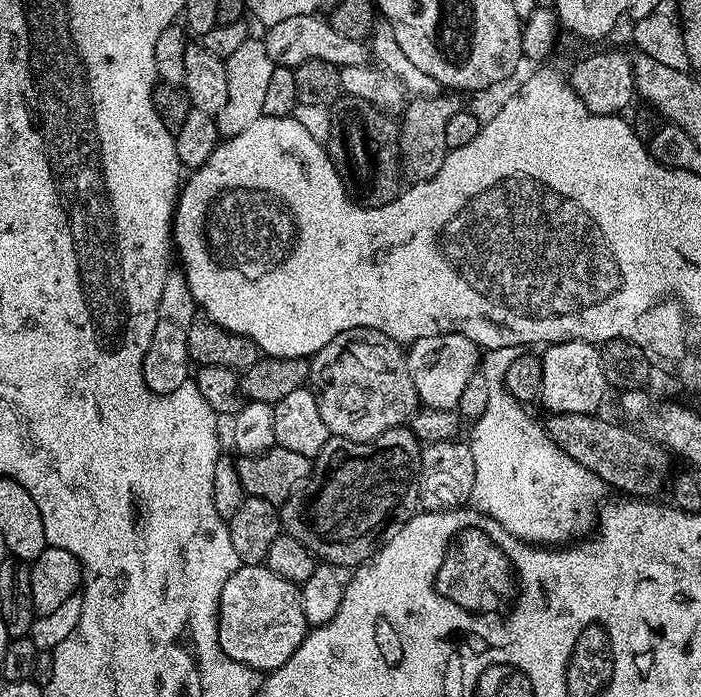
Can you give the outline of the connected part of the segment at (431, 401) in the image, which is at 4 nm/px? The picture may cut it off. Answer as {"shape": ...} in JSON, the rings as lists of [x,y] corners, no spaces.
{"shape":[[[441,332],[438,336],[427,336],[421,340],[415,340],[413,344],[407,345],[406,355],[408,357],[408,369],[410,378],[414,378],[414,388],[418,394],[421,405],[425,408],[437,408],[443,412],[451,412],[459,406],[459,399],[464,392],[469,391],[468,384],[477,375],[482,364],[482,349],[470,338],[466,338],[457,332]]]}

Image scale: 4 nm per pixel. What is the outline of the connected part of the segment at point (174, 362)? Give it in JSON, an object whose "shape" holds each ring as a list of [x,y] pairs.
{"shape":[[[169,271],[166,286],[162,286],[162,298],[158,302],[158,314],[156,315],[150,350],[146,350],[146,358],[144,359],[144,385],[154,394],[165,396],[178,390],[178,386],[189,383],[188,335],[190,334],[190,326],[197,316],[198,309],[190,294],[190,286],[186,282],[183,271]]]}

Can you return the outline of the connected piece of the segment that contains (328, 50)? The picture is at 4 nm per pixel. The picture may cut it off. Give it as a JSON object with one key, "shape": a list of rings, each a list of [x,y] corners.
{"shape":[[[294,14],[294,18],[286,18],[277,24],[267,25],[266,34],[263,33],[262,39],[266,50],[270,54],[270,58],[279,67],[296,69],[302,62],[310,62],[311,60],[321,60],[322,62],[330,62],[344,68],[356,68],[359,64],[368,64],[370,60],[370,48],[365,41],[355,40],[354,38],[342,38],[342,34],[338,34],[338,30],[334,30],[334,26],[327,19],[324,20],[320,14]]]}

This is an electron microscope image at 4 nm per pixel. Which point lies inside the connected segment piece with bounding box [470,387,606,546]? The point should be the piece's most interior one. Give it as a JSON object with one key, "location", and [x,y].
{"location":[542,496]}

